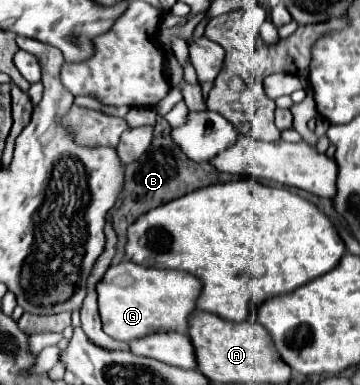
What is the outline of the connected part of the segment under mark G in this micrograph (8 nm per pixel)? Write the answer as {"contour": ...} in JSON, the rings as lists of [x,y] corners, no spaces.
{"contour":[[[131,261],[111,265],[97,283],[97,303],[103,329],[117,341],[133,341],[149,333],[187,333],[187,319],[197,309],[193,297],[197,297],[201,281],[189,277],[189,273],[173,269],[141,267]]]}

